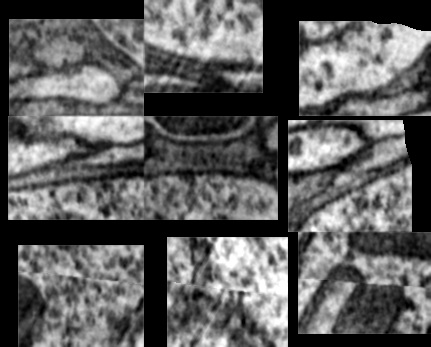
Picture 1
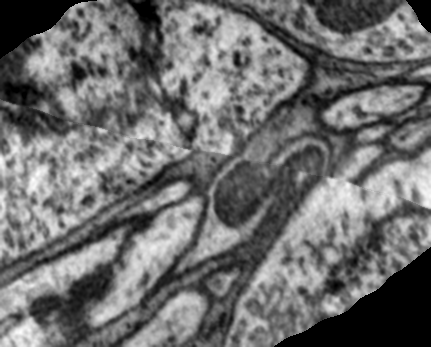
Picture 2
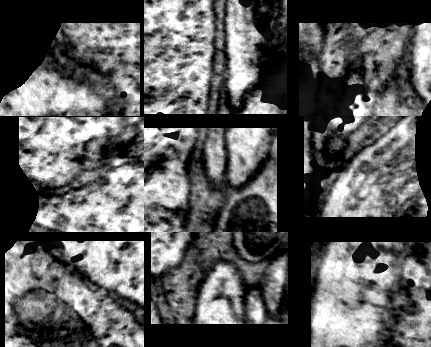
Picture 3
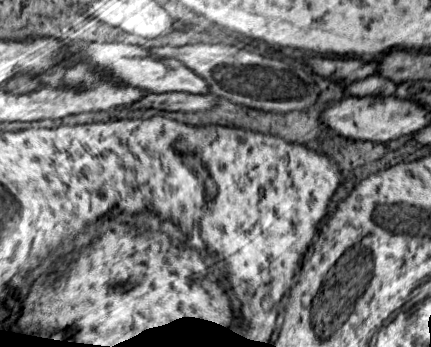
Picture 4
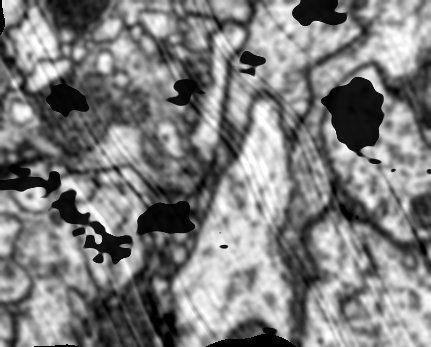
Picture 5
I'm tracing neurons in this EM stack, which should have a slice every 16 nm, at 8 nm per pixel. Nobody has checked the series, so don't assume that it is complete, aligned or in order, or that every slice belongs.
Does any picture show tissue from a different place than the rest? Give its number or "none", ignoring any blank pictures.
5

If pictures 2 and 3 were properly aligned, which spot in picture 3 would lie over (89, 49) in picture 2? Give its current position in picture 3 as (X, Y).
(59, 122)

